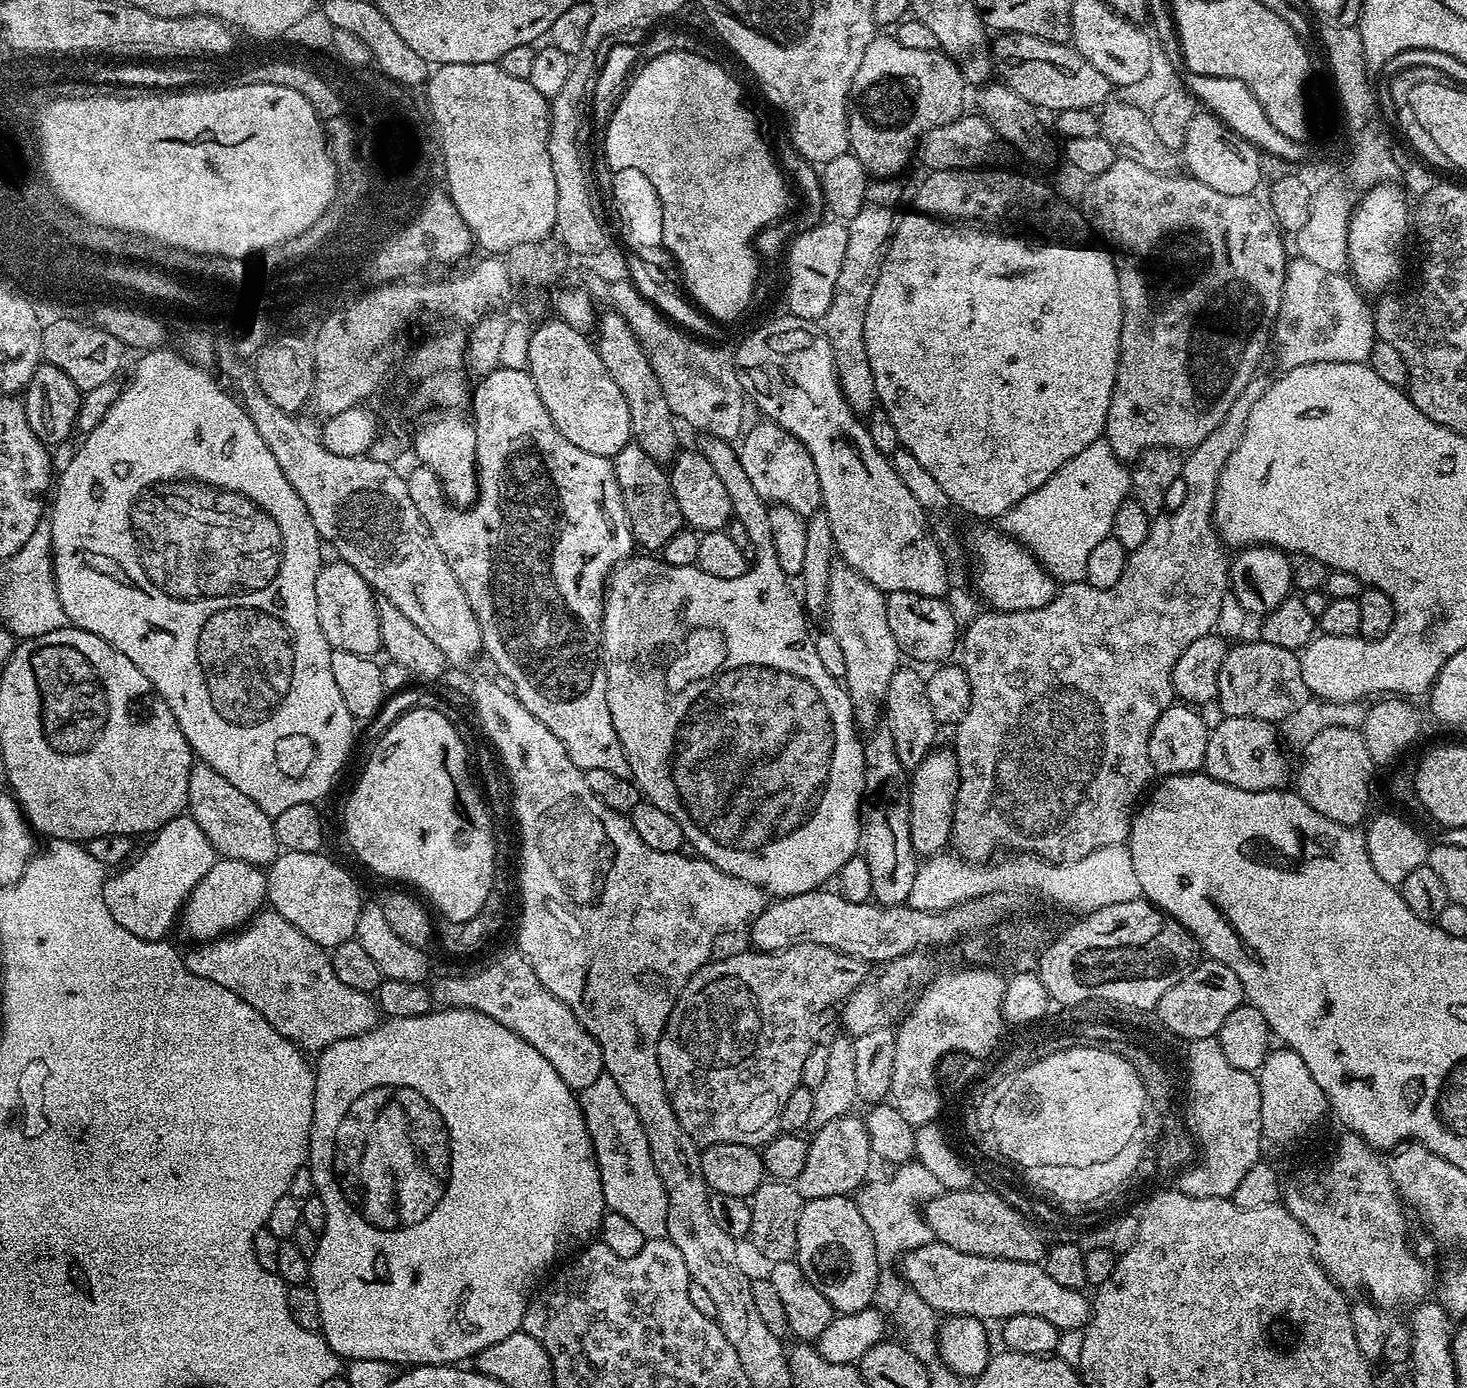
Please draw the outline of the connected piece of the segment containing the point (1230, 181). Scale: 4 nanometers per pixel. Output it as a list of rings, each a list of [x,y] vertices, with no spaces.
[[[1208,110],[1197,111],[1194,118],[1190,118],[1190,126],[1186,129],[1186,142],[1182,149],[1182,164],[1187,171],[1210,190],[1218,190],[1218,194],[1238,194],[1239,196],[1251,196],[1260,184],[1260,158],[1262,152],[1246,139],[1241,139],[1218,117]]]

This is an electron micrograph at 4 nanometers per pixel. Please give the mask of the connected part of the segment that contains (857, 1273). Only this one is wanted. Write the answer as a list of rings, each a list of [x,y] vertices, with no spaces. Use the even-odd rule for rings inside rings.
[[[851,1195],[814,1198],[804,1202],[798,1218],[796,1265],[840,1314],[854,1314],[873,1307],[882,1265],[870,1229]]]

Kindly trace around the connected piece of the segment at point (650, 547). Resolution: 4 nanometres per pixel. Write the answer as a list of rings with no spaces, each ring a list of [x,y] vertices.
[[[635,442],[627,444],[622,450],[618,450],[618,454],[611,457],[611,461],[614,468],[614,478],[618,478],[618,490],[622,490],[622,506],[626,506],[626,518],[630,522],[633,541],[639,547],[641,544],[644,547],[641,549],[647,550],[649,553],[659,553],[666,546],[666,542],[670,542],[670,538],[674,538],[674,534],[678,534],[680,529],[685,527],[682,510],[678,510],[678,502],[674,498],[669,473],[665,469],[663,472],[660,469],[663,468],[661,463],[650,458],[646,454],[646,450],[639,448]]]

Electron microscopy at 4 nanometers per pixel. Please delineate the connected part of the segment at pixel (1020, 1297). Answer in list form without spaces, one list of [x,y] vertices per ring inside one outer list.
[[[931,1242],[922,1245],[920,1249],[914,1249],[903,1255],[902,1263],[904,1263],[904,1274],[902,1272],[902,1280],[909,1289],[918,1292],[919,1297],[931,1306],[937,1314],[943,1314],[945,1317],[950,1316],[975,1316],[977,1320],[985,1322],[1003,1322],[1006,1318],[1014,1318],[1014,1314],[1038,1314],[1038,1318],[1046,1318],[1046,1322],[1054,1322],[1054,1326],[1058,1326],[1062,1330],[1068,1328],[1083,1329],[1090,1319],[1090,1300],[1085,1293],[1079,1288],[1071,1288],[1070,1286],[1062,1286],[1062,1282],[1054,1282],[1054,1278],[1050,1278],[1050,1274],[1044,1272],[1040,1264],[1032,1264],[1030,1261],[1014,1262],[1013,1260],[1003,1260],[1002,1258],[984,1258],[978,1254],[966,1254],[962,1250],[954,1250],[950,1246],[939,1242]]]

